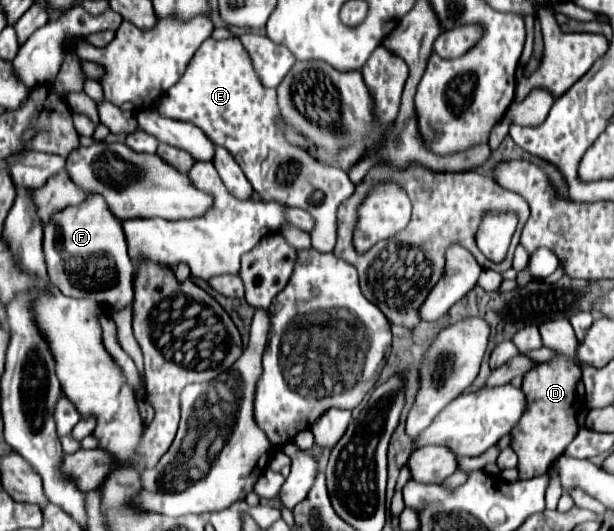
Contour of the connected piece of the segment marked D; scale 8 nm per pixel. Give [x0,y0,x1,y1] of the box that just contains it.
[512,318,584,478]

